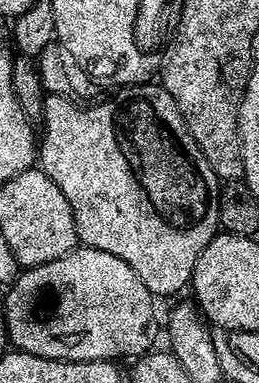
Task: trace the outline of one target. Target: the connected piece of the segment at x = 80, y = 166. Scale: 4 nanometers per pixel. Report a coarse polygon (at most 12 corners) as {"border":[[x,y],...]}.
{"border":[[163,85],[48,94],[76,237],[176,294],[221,179]]}

